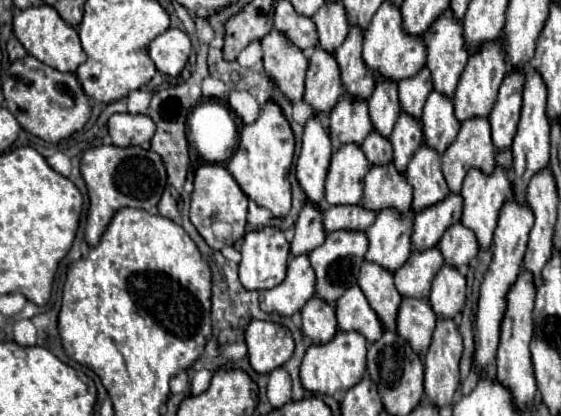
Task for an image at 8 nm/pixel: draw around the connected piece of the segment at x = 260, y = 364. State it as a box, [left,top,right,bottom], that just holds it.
[245,321,295,373]

